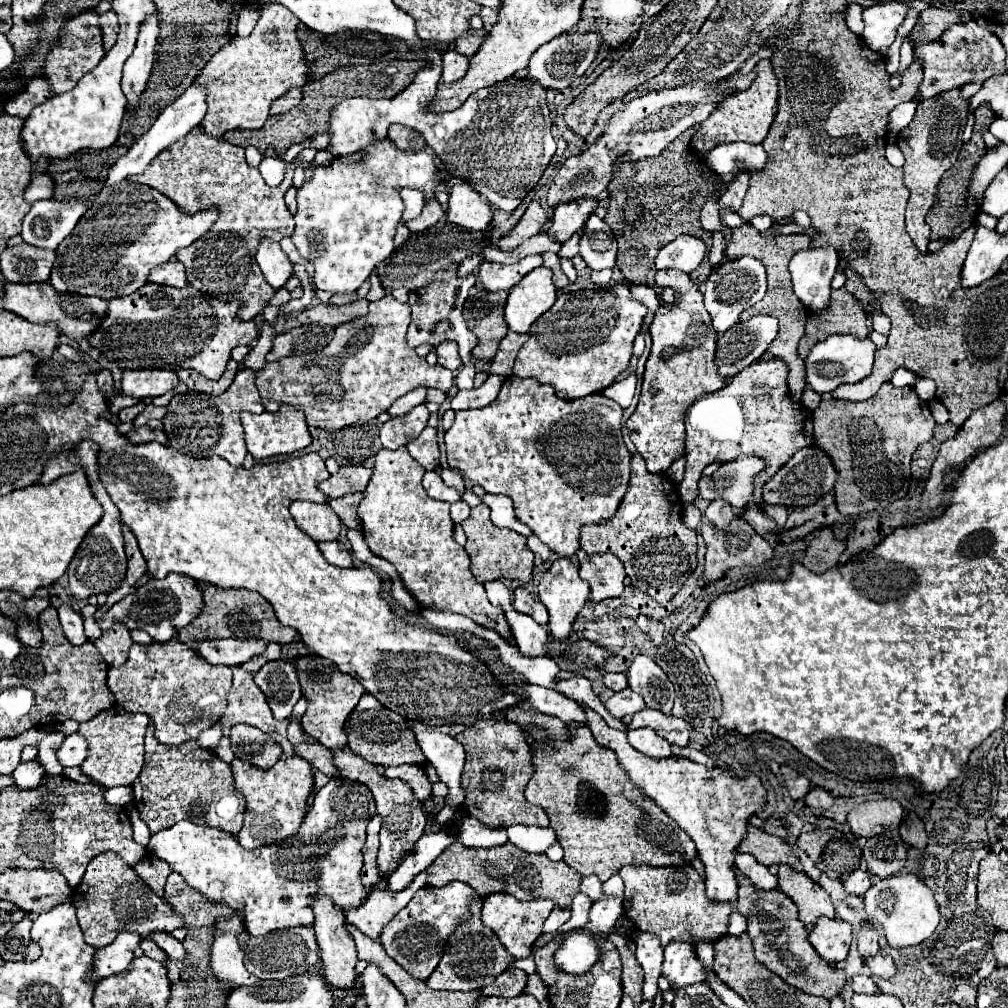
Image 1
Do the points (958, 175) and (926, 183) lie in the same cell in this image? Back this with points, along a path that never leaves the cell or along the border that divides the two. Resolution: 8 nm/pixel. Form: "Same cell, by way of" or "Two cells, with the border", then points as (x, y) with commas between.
Two cells, with the border (931, 240), (931, 229), (926, 223), (926, 215), (934, 206), (937, 186), (942, 175), (947, 173), (950, 167), (958, 160), (960, 149), (965, 143)

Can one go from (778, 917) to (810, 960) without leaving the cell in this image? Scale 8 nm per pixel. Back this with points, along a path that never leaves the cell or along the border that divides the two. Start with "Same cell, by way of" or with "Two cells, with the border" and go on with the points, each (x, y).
Same cell, by way of (794, 934)

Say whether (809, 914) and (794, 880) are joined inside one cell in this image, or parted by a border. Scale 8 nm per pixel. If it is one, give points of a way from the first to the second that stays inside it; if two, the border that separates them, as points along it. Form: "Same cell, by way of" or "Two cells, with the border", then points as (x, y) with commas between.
Same cell, by way of (804, 897)

